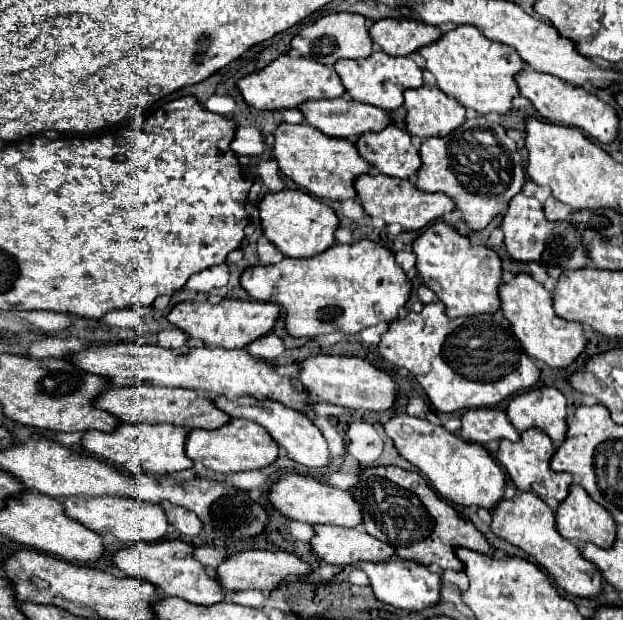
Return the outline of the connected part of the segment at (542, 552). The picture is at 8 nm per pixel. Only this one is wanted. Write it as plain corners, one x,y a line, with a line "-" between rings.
522,491
518,495
514,495
512,499
502,499
490,513
492,513
492,525
490,525
492,533
498,535
500,539
520,547
528,555
532,555
536,559
536,563
540,567
544,567
554,577
556,585
562,587
566,593
578,595
578,597
594,597
600,593
602,575
598,573
596,565
586,561
580,555
578,547
556,531
554,511
548,509
548,505
536,493

